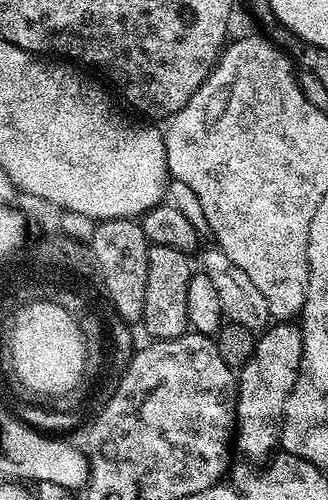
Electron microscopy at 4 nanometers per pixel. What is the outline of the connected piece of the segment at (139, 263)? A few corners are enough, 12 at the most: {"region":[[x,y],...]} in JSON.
{"region":[[130,217],[89,242],[117,315],[142,322],[149,242]]}

